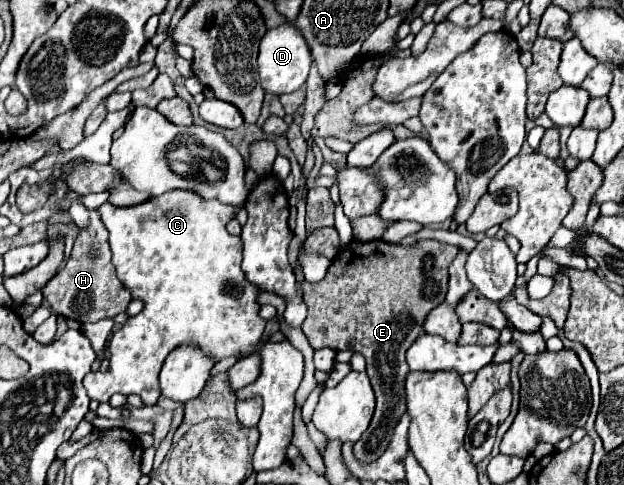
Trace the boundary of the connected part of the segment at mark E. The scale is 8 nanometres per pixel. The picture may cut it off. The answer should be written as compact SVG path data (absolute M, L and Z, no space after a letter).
M352 241L344 251L338 253L336 261L330 265L322 281L302 283L304 301L308 305L308 317L302 323L302 331L308 337L312 349L322 349L322 347L330 347L334 351L356 349L366 359L366 373L376 393L376 411L368 431L354 443L354 455L362 463L376 461L386 451L394 435L394 427L398 425L400 417L406 413L404 381L410 371L406 365L406 351L420 335L426 313L430 313L434 305L440 305L444 301L448 289L448 265L456 257L456 253L458 247L444 245L438 241L420 241L416 247L410 249L400 245L390 245L384 241L370 241L370 243Z

